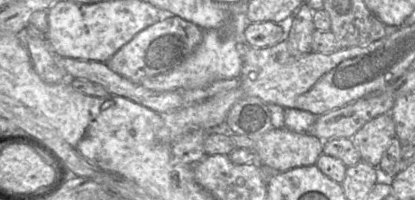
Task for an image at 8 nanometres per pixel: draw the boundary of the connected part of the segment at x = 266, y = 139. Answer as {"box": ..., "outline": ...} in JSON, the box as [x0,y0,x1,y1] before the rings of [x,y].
{"box":[229,128,324,173],"outline":[[[272,128],[257,139],[246,136],[229,134],[235,149],[253,149],[258,156],[258,163],[264,169],[272,169],[281,173],[293,168],[314,165],[323,153],[324,141],[311,133],[297,133],[287,128]]]}

